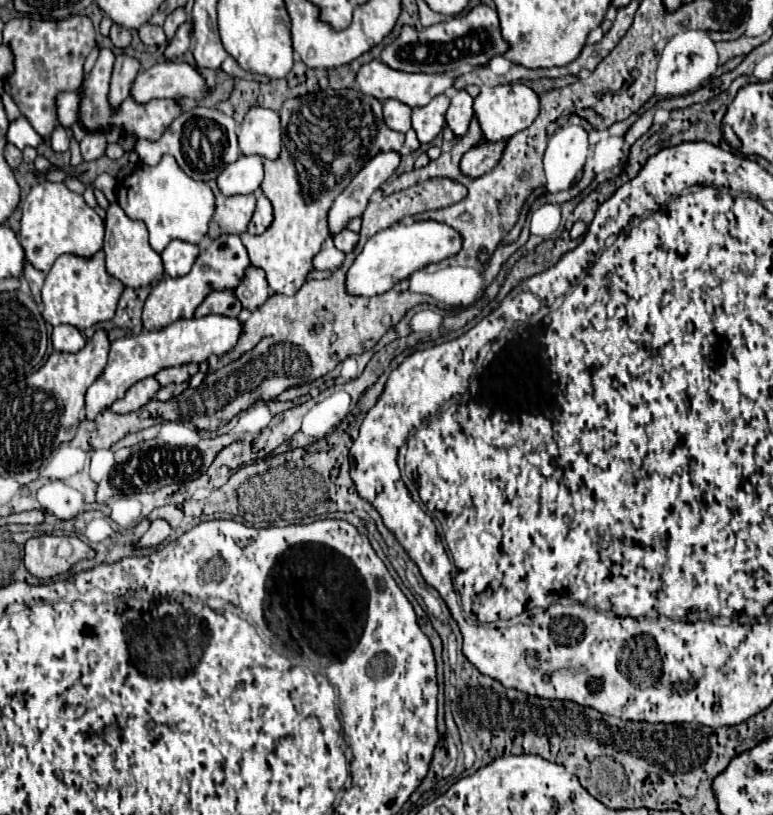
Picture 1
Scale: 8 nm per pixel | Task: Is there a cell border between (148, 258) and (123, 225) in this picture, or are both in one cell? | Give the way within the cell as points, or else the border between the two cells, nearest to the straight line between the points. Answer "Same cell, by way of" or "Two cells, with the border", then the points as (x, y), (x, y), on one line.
Same cell, by way of (137, 239)

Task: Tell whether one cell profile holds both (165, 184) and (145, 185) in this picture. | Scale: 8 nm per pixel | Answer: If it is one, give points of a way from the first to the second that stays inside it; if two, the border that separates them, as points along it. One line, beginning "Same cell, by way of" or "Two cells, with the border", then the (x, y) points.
Same cell, by way of (155, 187)

